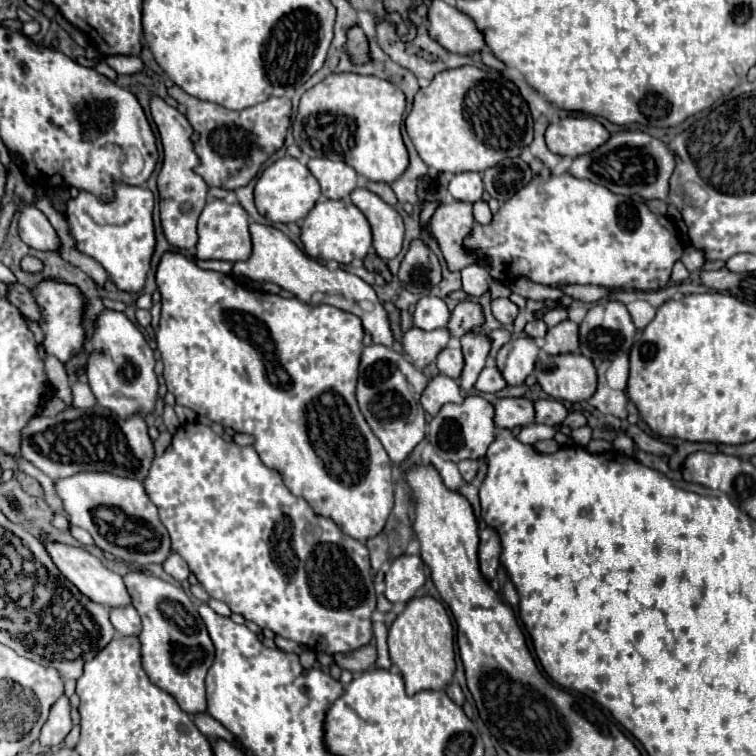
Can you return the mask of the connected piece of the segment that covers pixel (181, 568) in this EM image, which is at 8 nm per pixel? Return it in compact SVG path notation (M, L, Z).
M172 553L172 555L164 561L162 567L164 567L164 571L166 571L168 575L172 575L176 581L184 581L184 579L190 577L190 569L188 569L186 561L184 561L178 553Z

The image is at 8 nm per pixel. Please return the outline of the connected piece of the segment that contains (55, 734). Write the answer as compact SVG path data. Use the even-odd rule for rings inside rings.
M62 695L54 705L52 705L52 711L50 711L50 717L48 721L44 723L42 727L42 733L40 733L40 743L44 747L60 747L66 739L66 735L70 733L72 729L72 719L70 719L70 703L68 699Z

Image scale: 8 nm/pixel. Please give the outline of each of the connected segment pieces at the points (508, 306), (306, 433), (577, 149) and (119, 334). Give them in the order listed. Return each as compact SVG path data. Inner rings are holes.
M498 297L498 299L492 301L492 313L494 313L494 317L496 317L498 321L502 321L502 323L508 325L508 323L512 323L514 317L518 315L518 307L516 307L510 299Z
M166 253L158 265L158 273L156 273L156 281L158 281L158 289L164 297L162 301L162 317L160 317L160 327L156 333L156 343L158 343L158 351L162 355L164 361L164 379L166 379L166 387L168 391L176 397L178 405L190 407L194 413L208 417L214 423L220 423L222 427L230 427L236 433L246 433L254 437L254 449L260 455L260 459L264 461L264 465L268 465L270 469L280 471L284 485L298 497L304 497L308 501L308 505L322 517L330 517L346 535L358 539L358 541L366 541L374 535L378 535L384 529L384 523L392 511L394 505L394 481L392 481L392 473L390 473L390 457L388 453L384 453L384 447L380 445L378 437L372 433L370 425L366 423L364 415L358 409L356 403L356 377L358 377L358 365L360 365L360 353L362 353L362 337L364 337L364 329L362 323L356 315L346 313L338 307L332 305L306 305L300 303L294 297L280 297L280 295L272 295L272 293L264 293L264 291L250 291L246 287L242 287L240 283L236 283L230 275L226 273L216 273L216 271L206 271L200 269L194 261L186 259L180 253Z
M564 117L546 129L546 145L556 155L578 157L608 141L610 133L594 117Z
M106 309L96 321L96 331L90 343L92 353L88 355L86 375L98 405L114 411L120 419L152 415L158 401L158 379L154 373L156 359L154 351L148 347L146 339L134 327L134 323L124 313Z

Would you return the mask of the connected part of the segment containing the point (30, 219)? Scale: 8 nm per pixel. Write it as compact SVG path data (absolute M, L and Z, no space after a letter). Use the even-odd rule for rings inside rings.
M18 201L18 233L20 239L32 247L32 249L40 249L40 251L56 251L58 249L58 235L52 229L50 221L46 219L46 215L34 205L34 203L24 203Z

